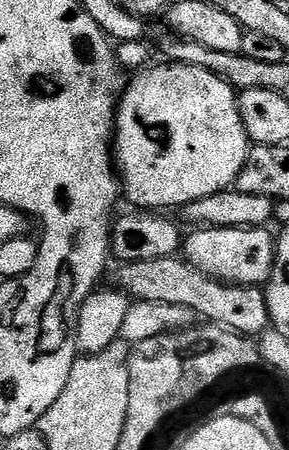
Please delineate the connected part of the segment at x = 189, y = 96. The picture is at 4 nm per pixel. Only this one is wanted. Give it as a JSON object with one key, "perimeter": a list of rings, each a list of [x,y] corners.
{"perimeter":[[[173,62],[155,63],[141,70],[135,71],[129,77],[126,91],[122,93],[122,101],[118,103],[118,115],[114,118],[114,139],[112,141],[112,155],[116,165],[117,175],[120,177],[120,188],[128,199],[134,203],[138,210],[175,210],[181,209],[187,204],[196,202],[200,198],[208,198],[217,192],[227,191],[237,181],[240,170],[248,158],[252,141],[246,133],[242,115],[238,109],[239,93],[225,80],[200,66],[188,66],[187,64],[175,64]]]}

